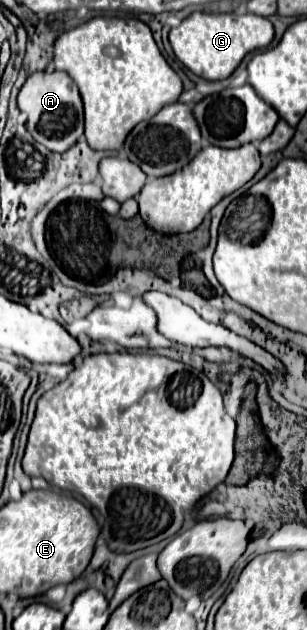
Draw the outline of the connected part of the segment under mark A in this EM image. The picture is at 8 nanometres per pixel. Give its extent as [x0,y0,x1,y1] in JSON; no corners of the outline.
[16,71,84,151]

